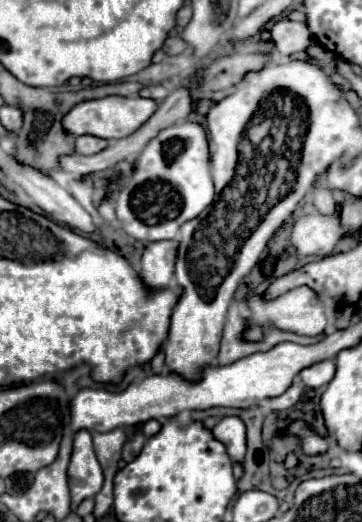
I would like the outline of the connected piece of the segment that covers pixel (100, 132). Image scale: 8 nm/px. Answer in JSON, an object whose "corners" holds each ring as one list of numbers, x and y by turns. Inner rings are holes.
{"corners":[[106,96,100,100,86,100,76,104,62,120,62,126,66,132,80,136,80,134,92,134,98,138,126,138,134,134,158,108,158,102,152,98,142,98,142,96]]}

